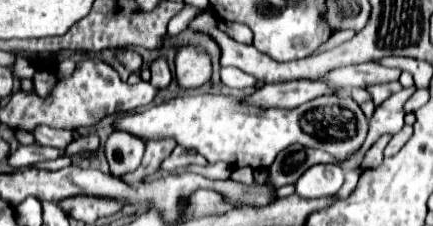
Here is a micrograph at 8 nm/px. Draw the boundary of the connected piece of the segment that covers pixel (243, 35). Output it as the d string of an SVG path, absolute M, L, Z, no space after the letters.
M219 22L219 26L229 34L233 36L237 42L245 42L249 44L253 40L253 34L247 26L241 26L241 24L233 24L233 22Z

